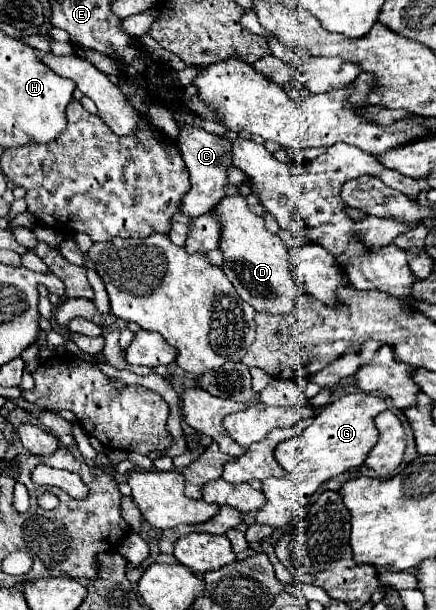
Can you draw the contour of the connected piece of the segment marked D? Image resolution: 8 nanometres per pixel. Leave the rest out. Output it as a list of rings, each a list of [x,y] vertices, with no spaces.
[[[224,196],[212,210],[222,226],[220,252],[224,256],[222,270],[234,284],[238,296],[252,304],[256,310],[266,310],[270,314],[288,314],[294,308],[294,300],[302,294],[300,286],[288,268],[288,248],[282,244],[278,234],[270,234],[264,220],[256,216],[242,196]]]

